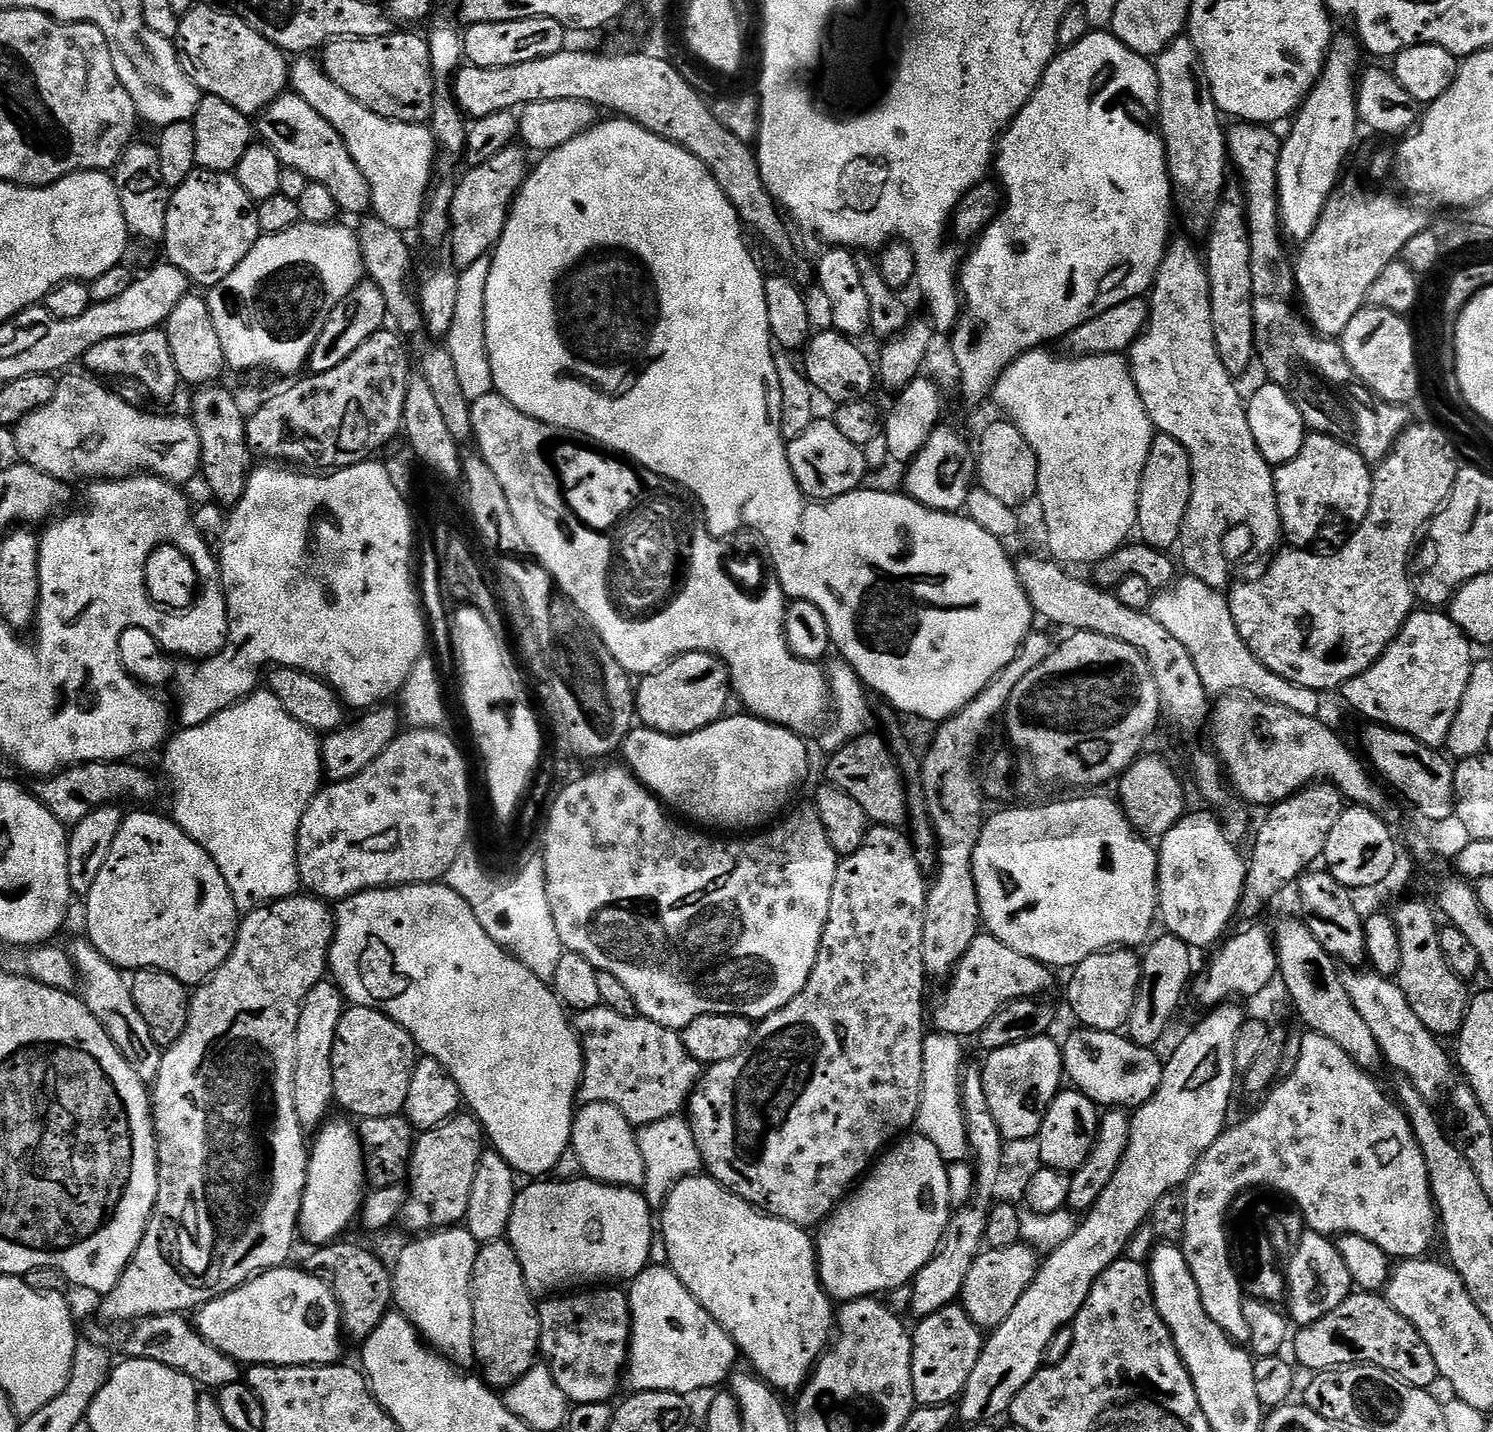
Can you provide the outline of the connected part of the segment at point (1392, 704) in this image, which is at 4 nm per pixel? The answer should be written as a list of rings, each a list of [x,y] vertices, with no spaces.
[[[1416,610],[1408,617],[1402,630],[1384,651],[1382,658],[1370,670],[1358,678],[1346,682],[1342,689],[1344,700],[1356,712],[1361,712],[1365,721],[1397,728],[1407,736],[1422,741],[1429,746],[1440,746],[1447,741],[1450,726],[1460,709],[1462,694],[1466,694],[1466,682],[1470,682],[1474,645],[1462,629],[1452,621],[1444,610]]]

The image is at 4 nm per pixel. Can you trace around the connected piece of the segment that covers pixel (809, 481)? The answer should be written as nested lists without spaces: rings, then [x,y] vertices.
[[[817,418],[813,420],[812,425],[806,430],[802,430],[802,434],[798,434],[798,438],[787,441],[787,445],[790,470],[794,470],[794,478],[798,482],[798,486],[802,489],[805,496],[817,502],[833,500],[847,492],[854,492],[865,483],[866,473],[869,469],[863,458],[863,448],[854,446],[854,442],[846,439],[839,432],[838,426],[832,423],[831,419],[824,418],[823,420],[823,418]]]

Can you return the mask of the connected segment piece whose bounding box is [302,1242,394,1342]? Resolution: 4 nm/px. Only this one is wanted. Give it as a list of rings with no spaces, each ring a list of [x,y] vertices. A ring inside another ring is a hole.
[[[333,1242],[312,1250],[302,1261],[304,1271],[317,1276],[332,1287],[340,1304],[342,1328],[349,1341],[363,1342],[378,1330],[378,1326],[393,1307],[392,1272],[371,1252],[360,1244]],[[349,1336],[349,1337],[348,1337]]]

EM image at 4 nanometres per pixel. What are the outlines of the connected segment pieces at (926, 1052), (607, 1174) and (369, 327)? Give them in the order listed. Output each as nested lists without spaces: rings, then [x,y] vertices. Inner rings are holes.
[[[933,1031],[925,1035],[922,1046],[922,1098],[916,1115],[915,1131],[934,1142],[938,1154],[949,1165],[955,1166],[959,1160],[969,1159],[966,1118],[962,1110],[962,1090],[960,1081],[966,1067],[961,1037],[945,1032]]]
[[[585,1104],[572,1118],[570,1151],[578,1154],[580,1171],[587,1179],[640,1190],[644,1187],[645,1167],[636,1134],[637,1129],[624,1117],[622,1110],[609,1104]]]
[[[361,280],[360,284],[354,286],[354,290],[350,290],[350,294],[346,294],[346,298],[342,298],[342,302],[338,302],[338,306],[334,306],[331,314],[324,319],[322,334],[316,339],[308,355],[307,371],[315,374],[334,370],[334,366],[342,366],[342,362],[346,362],[346,358],[350,358],[350,354],[354,354],[354,350],[362,346],[362,342],[381,332],[387,320],[388,311],[386,300],[382,298],[382,290],[378,290],[373,280]]]

